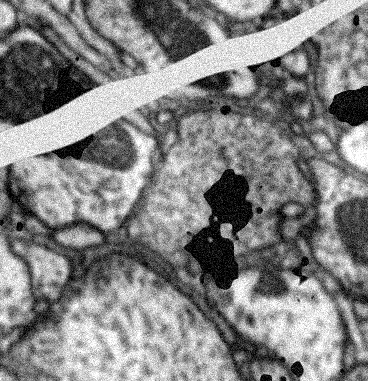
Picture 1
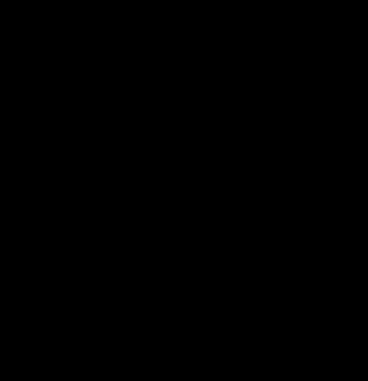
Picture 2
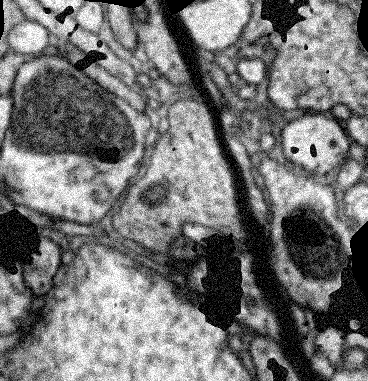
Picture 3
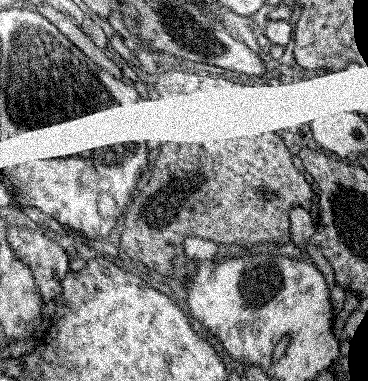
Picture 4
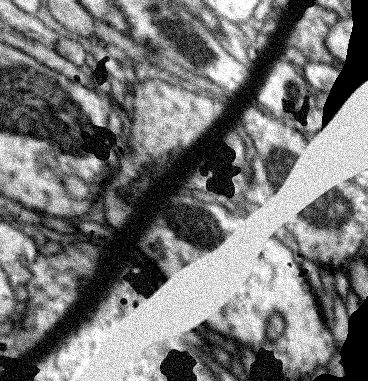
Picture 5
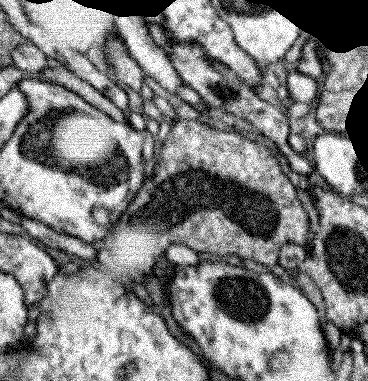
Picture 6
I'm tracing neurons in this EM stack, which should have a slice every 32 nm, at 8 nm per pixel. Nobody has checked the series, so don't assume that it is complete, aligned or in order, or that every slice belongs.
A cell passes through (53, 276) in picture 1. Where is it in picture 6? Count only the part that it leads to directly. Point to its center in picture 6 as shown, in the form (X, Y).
(33, 268)

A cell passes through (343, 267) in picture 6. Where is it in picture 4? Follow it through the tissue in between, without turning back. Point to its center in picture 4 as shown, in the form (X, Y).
(364, 235)

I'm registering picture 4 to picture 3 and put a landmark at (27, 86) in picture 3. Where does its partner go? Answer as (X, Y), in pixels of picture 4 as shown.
(5, 34)

